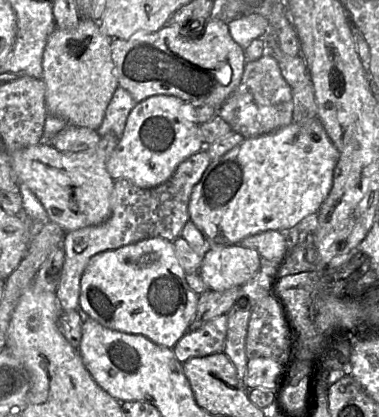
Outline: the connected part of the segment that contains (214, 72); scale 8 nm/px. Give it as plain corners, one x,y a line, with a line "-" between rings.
210,17
206,21
203,32
198,38
193,38
190,36
189,26
183,27
178,24
168,23
156,32
138,31
128,39
113,38
111,42
111,56
115,65
119,87
128,91
137,103
151,96
167,95
177,97
185,102
203,102
215,108
219,108
238,87
246,64
244,49
231,37
227,23
220,18
214,17

